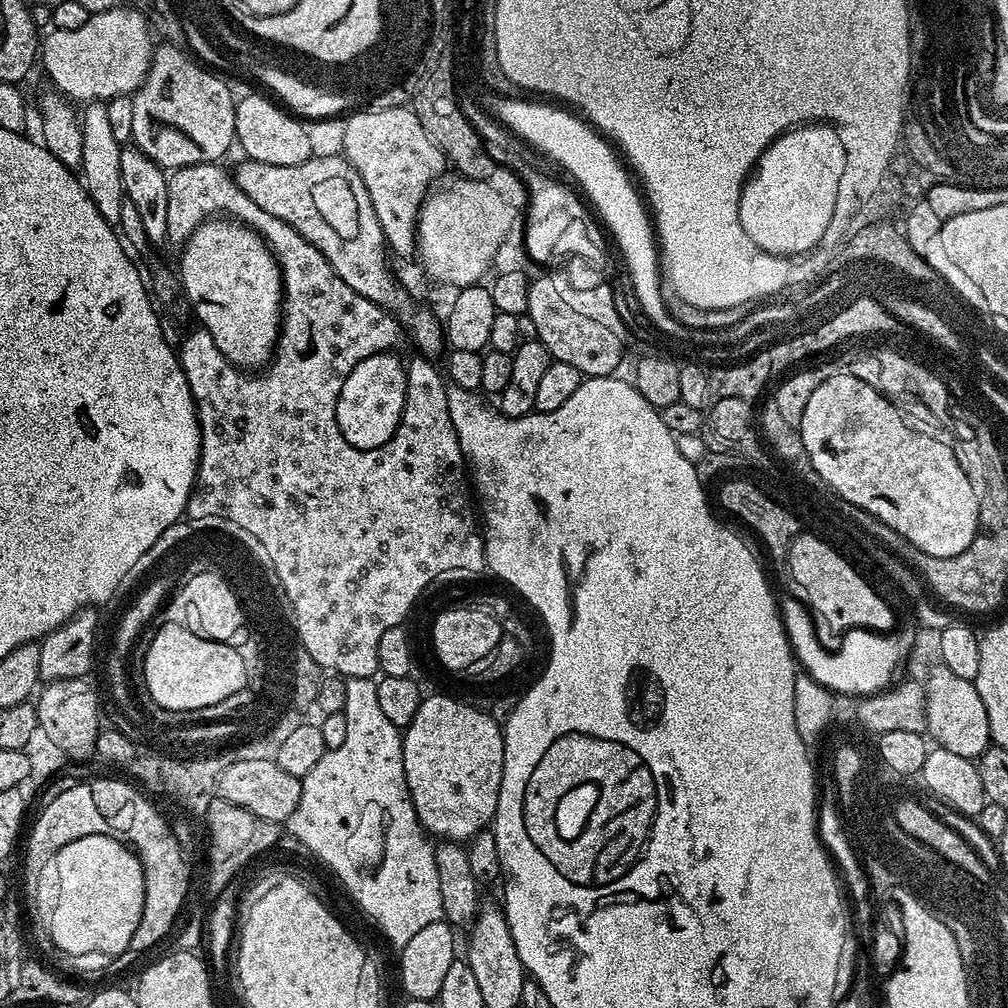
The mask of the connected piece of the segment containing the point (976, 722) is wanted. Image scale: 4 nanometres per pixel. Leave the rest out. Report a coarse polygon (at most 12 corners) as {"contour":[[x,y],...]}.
{"contour":[[936,666],[924,685],[926,732],[976,760],[990,722],[975,683]]}

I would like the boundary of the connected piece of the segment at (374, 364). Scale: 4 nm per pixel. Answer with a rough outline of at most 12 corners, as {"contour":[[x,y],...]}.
{"contour":[[395,351],[354,366],[338,394],[350,446],[386,446],[400,425],[408,374]]}

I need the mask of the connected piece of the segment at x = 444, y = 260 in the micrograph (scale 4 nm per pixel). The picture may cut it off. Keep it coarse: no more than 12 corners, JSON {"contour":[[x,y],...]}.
{"contour":[[484,178],[482,202],[438,202],[416,221],[425,274],[479,285],[517,209]]}

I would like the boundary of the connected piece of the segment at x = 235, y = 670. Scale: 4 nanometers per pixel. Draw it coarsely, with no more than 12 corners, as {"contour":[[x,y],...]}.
{"contour":[[168,622],[142,677],[165,713],[247,682],[244,652]]}

